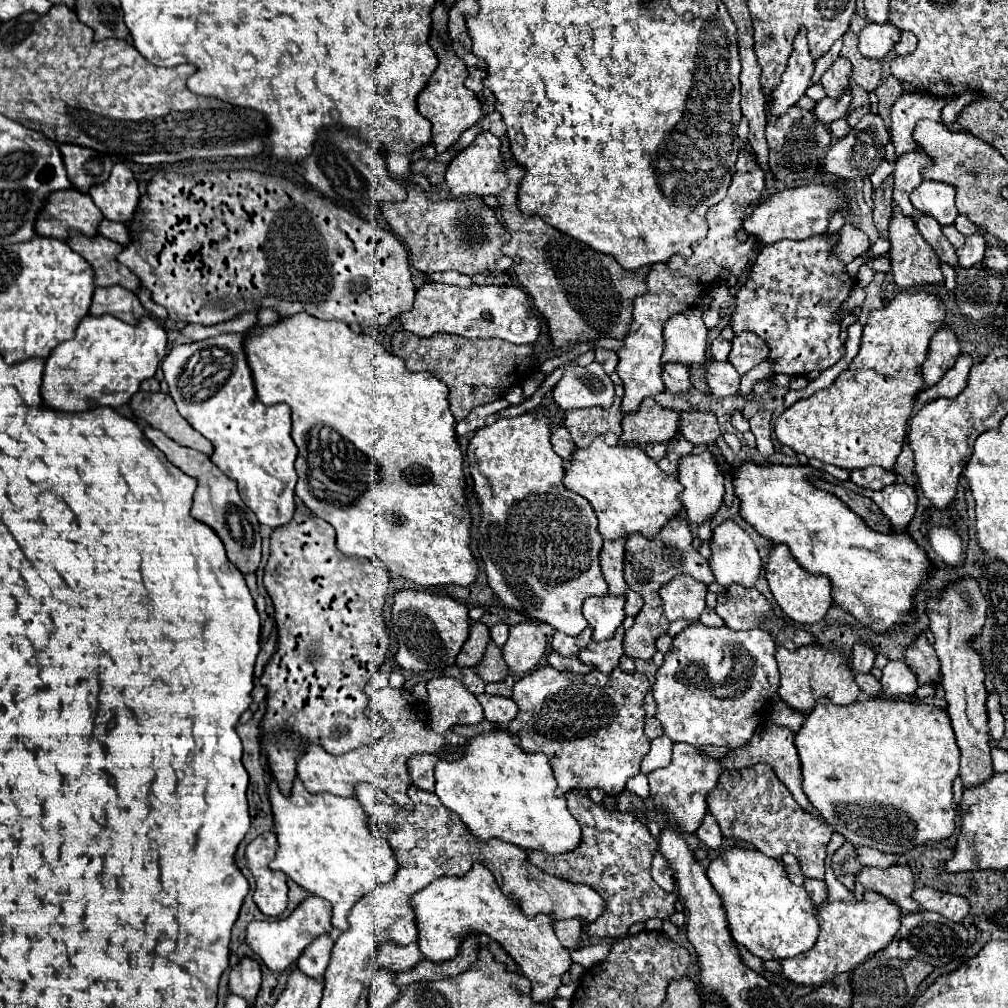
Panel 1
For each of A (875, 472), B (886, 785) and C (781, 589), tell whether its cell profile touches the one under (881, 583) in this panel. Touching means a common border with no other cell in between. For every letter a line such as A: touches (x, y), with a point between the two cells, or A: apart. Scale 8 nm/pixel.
A: touches (879, 489)
B: apart
C: touches (807, 569)

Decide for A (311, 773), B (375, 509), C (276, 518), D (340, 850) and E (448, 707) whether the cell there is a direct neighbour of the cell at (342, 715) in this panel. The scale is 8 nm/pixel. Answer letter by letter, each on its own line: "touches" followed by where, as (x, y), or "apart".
A: touches (333, 753)
B: touches (335, 538)
C: touches (286, 523)
D: touches (280, 789)
E: apart

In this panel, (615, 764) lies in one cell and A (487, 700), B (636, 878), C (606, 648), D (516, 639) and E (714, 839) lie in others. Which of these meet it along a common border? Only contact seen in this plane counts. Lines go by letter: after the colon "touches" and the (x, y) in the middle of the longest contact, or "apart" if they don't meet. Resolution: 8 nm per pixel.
A: touches (517, 710)
B: touches (573, 789)
C: touches (604, 672)
D: touches (528, 672)
E: apart

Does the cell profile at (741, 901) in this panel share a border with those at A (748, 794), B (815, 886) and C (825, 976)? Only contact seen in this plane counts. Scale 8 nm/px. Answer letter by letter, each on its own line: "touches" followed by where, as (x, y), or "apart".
A: touches (759, 851)
B: touches (809, 896)
C: touches (814, 942)

